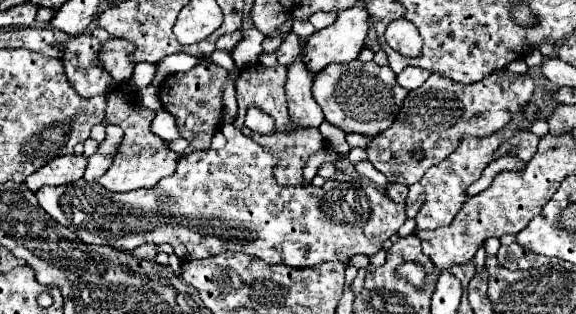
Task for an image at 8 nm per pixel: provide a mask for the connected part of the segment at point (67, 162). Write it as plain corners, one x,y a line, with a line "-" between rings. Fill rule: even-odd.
75,154
59,156
59,158
53,158
51,162
47,162
37,172
33,172
25,180
25,186
31,192
37,192
43,186
71,184
71,182
77,182
79,178
83,178
85,166
87,166
87,158
85,156
75,156

